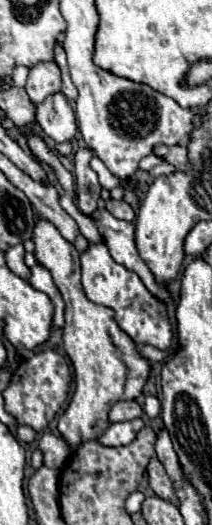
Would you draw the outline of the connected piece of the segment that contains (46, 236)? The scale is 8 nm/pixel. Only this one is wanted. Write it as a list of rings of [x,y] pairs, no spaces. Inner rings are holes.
[[[46,219],[36,221],[32,241],[36,245],[36,261],[52,273],[54,283],[66,303],[64,349],[74,365],[76,389],[68,409],[58,421],[58,431],[70,443],[70,447],[76,447],[82,441],[96,439],[96,435],[108,427],[108,411],[116,401],[140,397],[150,375],[150,363],[146,357],[142,357],[136,343],[118,327],[114,321],[114,311],[86,299],[78,277],[80,267],[76,247],[66,241]]]

